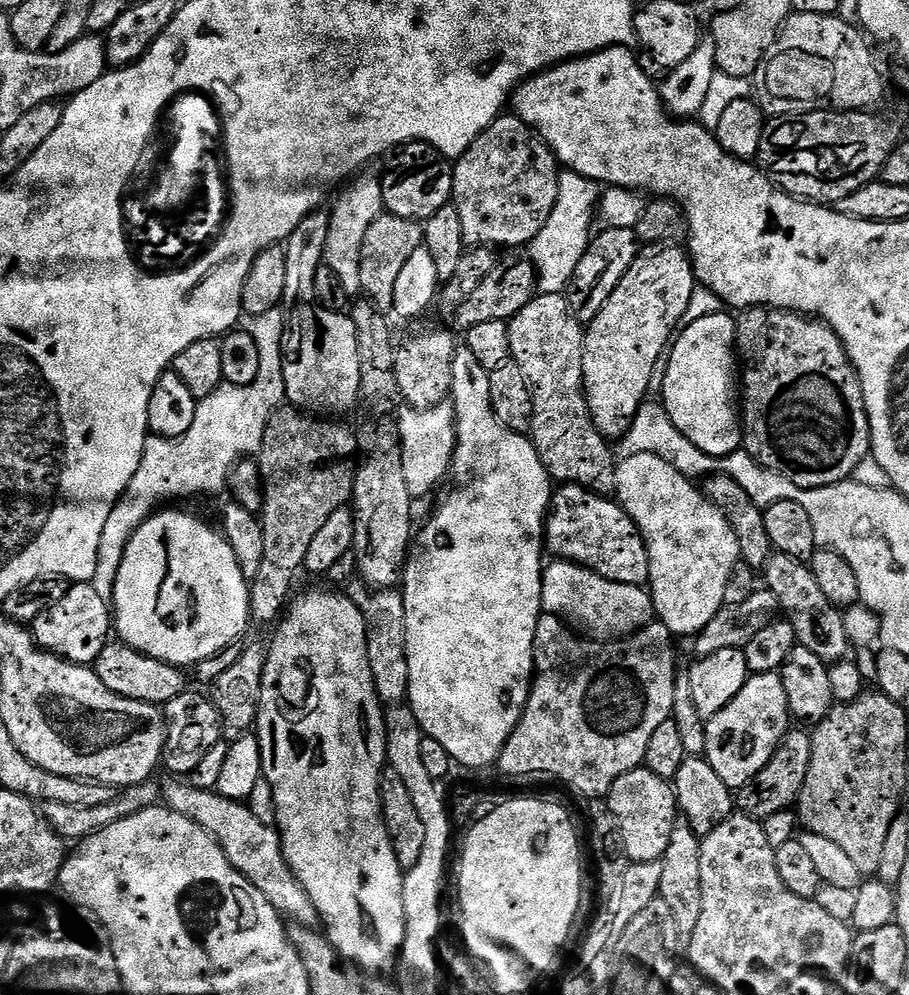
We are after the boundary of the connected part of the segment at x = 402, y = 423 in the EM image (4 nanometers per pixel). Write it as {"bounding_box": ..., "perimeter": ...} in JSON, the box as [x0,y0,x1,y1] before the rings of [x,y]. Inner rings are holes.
{"bounding_box":[398,402,456,498],"perimeter":[[[445,402],[418,410],[401,407],[398,431],[400,449],[402,450],[402,475],[406,477],[406,490],[414,498],[428,496],[436,488],[436,483],[449,475],[452,466],[452,455],[456,452],[456,412],[451,403]]]}

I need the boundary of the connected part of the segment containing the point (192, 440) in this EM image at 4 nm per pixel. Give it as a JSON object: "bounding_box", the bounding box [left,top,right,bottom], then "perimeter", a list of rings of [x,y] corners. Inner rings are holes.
{"bounding_box":[90,309,285,601],"perimeter":[[[284,309],[266,310],[266,314],[258,314],[247,322],[246,330],[257,343],[261,359],[257,380],[246,386],[221,384],[214,394],[197,403],[194,422],[186,434],[178,438],[149,435],[142,462],[138,462],[138,470],[134,470],[134,478],[130,478],[114,510],[110,510],[102,539],[98,541],[98,570],[92,572],[90,583],[103,600],[111,601],[126,546],[130,546],[130,538],[134,538],[136,531],[163,509],[167,500],[176,500],[179,496],[212,496],[223,488],[225,491],[241,459],[259,453],[270,418],[285,403],[280,345],[284,333]]]}

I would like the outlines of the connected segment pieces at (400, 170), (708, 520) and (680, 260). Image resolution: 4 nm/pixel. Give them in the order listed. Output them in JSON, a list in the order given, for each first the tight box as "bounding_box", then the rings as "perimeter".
[{"bounding_box":[380,142,454,222],"perimeter":[[[419,142],[405,144],[388,162],[388,173],[380,176],[387,215],[427,222],[442,206],[450,203],[454,164],[434,146]]]},{"bounding_box":[615,452,741,638],"perimeter":[[[646,452],[623,457],[616,466],[615,495],[640,528],[648,547],[648,584],[652,588],[653,598],[656,599],[659,623],[667,626],[676,638],[695,637],[706,626],[706,622],[710,622],[710,618],[718,614],[718,610],[725,605],[726,578],[730,578],[730,570],[734,570],[734,566],[741,563],[738,538],[730,522],[722,514],[722,510],[718,510],[718,506],[697,485],[695,488],[692,484],[695,483],[670,462]]]},{"bounding_box":[582,244,697,438],"perimeter":[[[671,244],[641,247],[630,270],[626,270],[622,282],[618,282],[614,294],[606,298],[606,306],[602,306],[602,310],[598,310],[598,314],[586,325],[582,362],[584,396],[588,400],[594,426],[605,438],[624,436],[638,414],[640,405],[649,399],[648,387],[652,384],[652,375],[655,374],[656,367],[657,372],[661,367],[662,357],[674,333],[679,329],[679,320],[685,313],[697,285],[696,271],[692,269],[691,259],[683,247]]]}]

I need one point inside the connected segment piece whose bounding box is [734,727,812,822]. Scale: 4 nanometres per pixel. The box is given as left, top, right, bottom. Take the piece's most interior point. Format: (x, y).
(777, 786)

